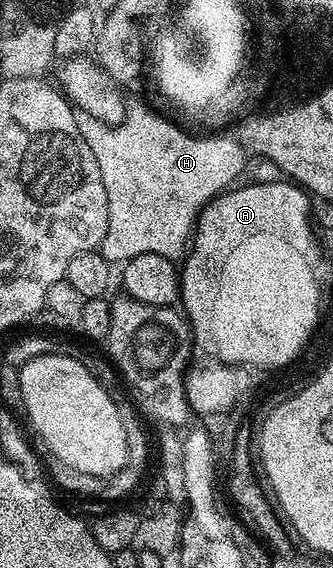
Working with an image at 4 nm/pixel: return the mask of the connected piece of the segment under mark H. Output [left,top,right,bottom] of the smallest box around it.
[77,104,248,263]

